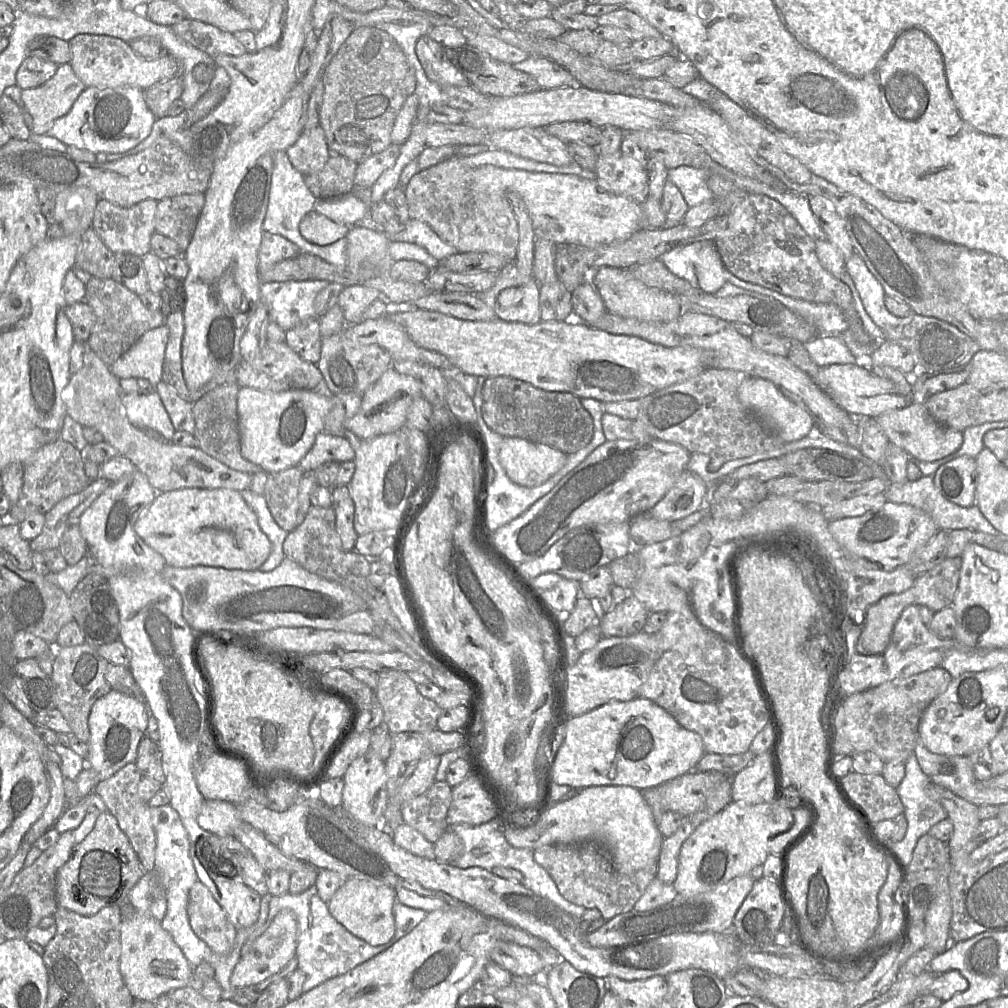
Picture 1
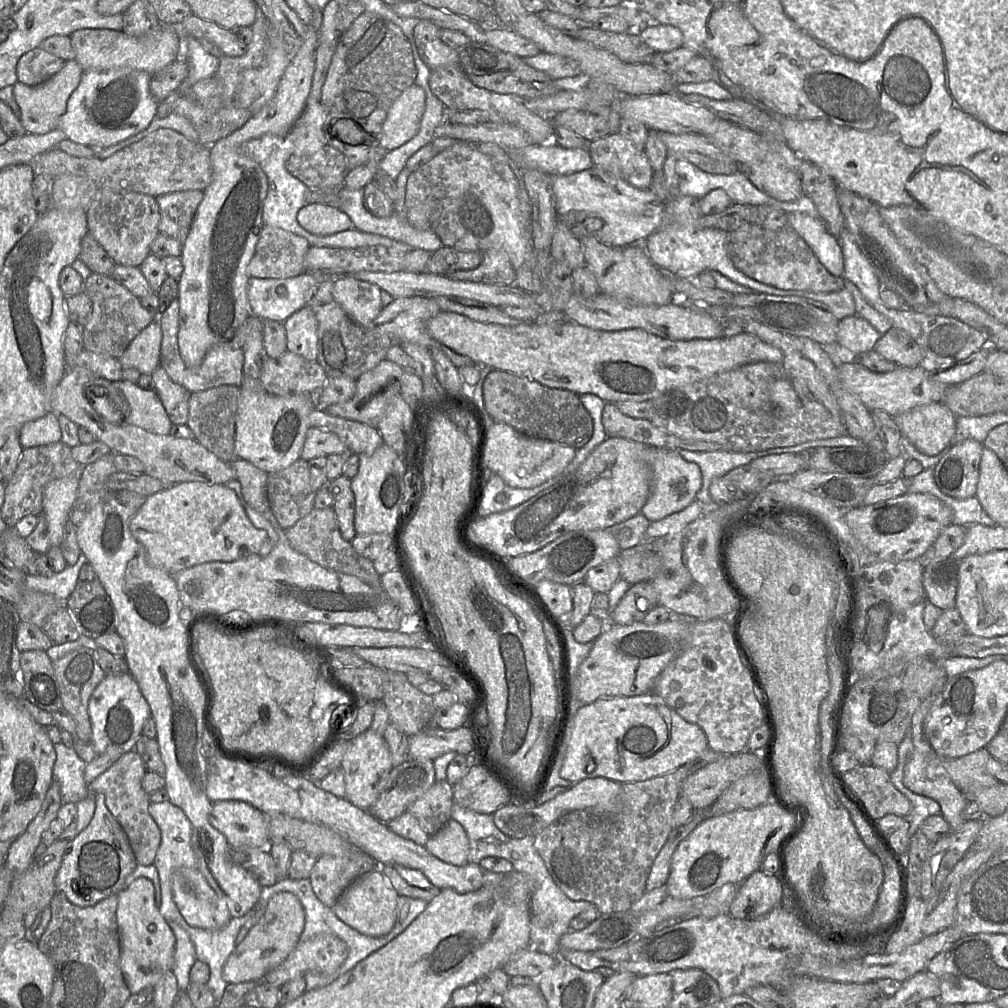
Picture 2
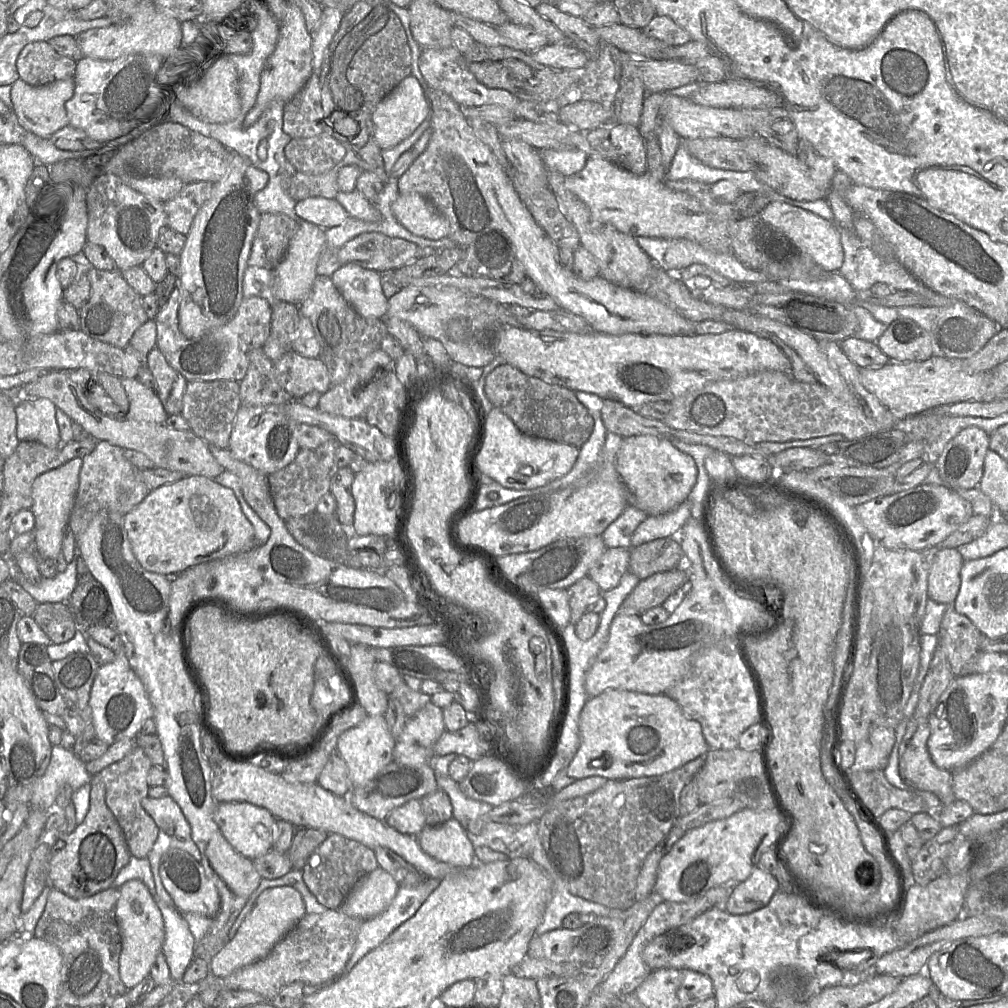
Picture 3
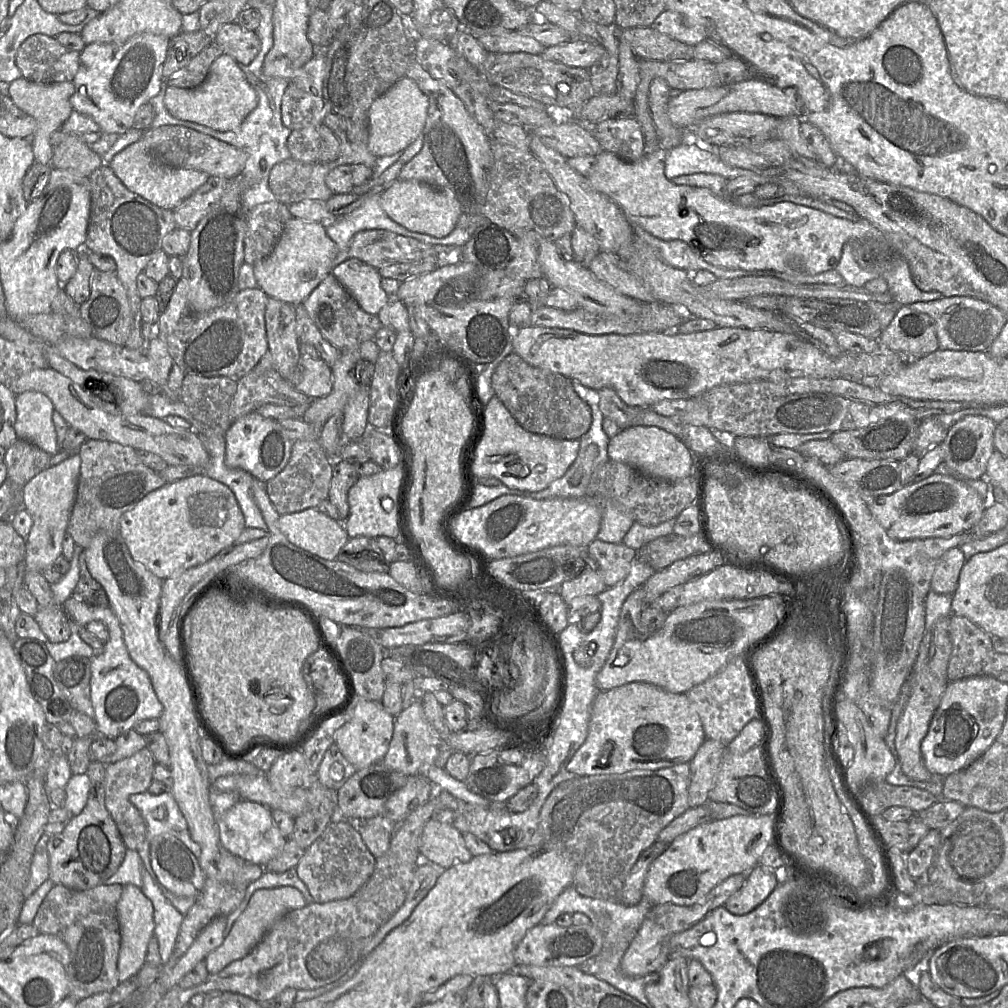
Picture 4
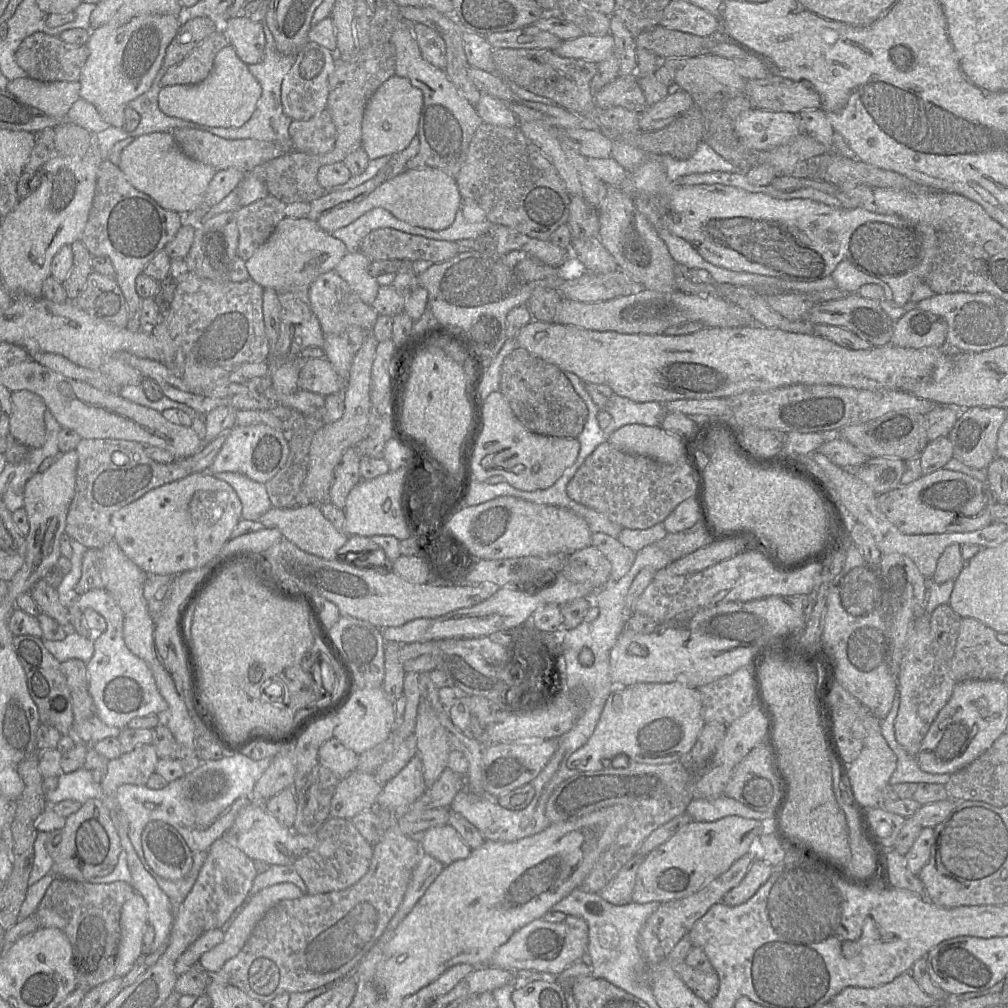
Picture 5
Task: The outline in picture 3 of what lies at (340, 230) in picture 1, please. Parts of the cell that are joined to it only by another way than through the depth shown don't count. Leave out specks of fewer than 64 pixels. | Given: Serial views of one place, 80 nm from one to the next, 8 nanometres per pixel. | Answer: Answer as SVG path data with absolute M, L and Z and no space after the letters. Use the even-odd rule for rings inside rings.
M308 198L297 202L296 216L302 220L328 229L343 223L349 216L335 199Z

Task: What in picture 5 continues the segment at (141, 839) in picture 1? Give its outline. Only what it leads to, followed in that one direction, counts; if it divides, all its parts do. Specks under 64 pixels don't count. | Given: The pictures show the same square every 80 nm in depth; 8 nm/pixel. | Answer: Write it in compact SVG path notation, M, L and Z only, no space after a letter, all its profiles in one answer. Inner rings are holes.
M142 744L120 757L108 760L101 787L107 798L117 801L116 794L123 784L146 785L155 772L159 757L154 746Z

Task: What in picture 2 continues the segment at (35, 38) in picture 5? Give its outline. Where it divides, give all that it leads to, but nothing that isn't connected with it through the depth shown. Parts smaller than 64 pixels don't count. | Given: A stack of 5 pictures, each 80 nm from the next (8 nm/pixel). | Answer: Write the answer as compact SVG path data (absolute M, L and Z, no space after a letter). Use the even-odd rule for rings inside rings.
M37 47L21 56L16 66L20 83L36 87L58 73L65 61Z

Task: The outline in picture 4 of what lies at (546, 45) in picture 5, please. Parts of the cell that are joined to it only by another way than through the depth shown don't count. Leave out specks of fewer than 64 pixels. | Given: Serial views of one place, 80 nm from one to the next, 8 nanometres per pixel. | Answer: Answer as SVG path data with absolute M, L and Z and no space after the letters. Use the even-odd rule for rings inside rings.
M518 31L486 34L477 37L479 43L490 52L527 52L540 54L544 46L536 39Z

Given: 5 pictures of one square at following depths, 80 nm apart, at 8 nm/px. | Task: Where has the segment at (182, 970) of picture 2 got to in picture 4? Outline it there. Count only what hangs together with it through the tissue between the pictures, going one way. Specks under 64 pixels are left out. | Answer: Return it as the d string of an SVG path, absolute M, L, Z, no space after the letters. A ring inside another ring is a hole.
M142 867L142 886L140 887L142 892L151 900L154 908L154 936L158 940L159 952L163 961L166 964L173 953L177 936L179 934L180 926L184 919L184 915L179 912L174 905L163 895L162 891L155 884L151 875L148 873L145 867Z

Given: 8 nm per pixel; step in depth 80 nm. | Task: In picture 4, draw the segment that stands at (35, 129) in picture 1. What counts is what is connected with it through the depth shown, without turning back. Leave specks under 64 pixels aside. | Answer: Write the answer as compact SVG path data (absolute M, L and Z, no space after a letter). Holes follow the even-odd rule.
M19 78L9 83L8 93L15 105L37 122L36 130L31 137L31 145L35 163L50 164L53 148L50 145L50 136L60 130L64 122L70 116L72 107L70 97L75 92L72 81L58 82L54 84L38 84L25 78Z

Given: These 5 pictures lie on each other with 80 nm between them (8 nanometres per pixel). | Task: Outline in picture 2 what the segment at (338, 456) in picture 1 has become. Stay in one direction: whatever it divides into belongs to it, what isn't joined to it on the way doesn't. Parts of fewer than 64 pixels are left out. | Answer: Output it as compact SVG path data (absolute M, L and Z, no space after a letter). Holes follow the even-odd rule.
M310 427L306 433L300 458L309 462L314 458L344 453L354 454L336 434L327 430Z

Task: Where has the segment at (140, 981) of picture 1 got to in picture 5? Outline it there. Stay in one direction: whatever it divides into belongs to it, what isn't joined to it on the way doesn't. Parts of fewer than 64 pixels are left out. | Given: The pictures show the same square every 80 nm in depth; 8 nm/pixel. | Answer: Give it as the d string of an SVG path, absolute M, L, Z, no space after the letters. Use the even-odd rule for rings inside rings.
M134 890L133 895L123 904L120 915L120 940L115 960L115 976L123 978L142 955L143 935L148 925L148 908L145 899Z

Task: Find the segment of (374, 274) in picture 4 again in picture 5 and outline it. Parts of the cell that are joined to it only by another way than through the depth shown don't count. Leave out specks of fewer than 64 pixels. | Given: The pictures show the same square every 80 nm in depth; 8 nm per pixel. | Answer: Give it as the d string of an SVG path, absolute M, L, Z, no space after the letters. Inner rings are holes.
M361 252L347 253L334 268L360 299L368 305L373 304L380 287L376 278L369 274L370 262Z

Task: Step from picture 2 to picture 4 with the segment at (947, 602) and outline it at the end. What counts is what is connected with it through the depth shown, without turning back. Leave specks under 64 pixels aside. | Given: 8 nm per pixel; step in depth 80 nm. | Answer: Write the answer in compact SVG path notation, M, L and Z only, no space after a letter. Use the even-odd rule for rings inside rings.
M960 547L947 550L939 559L932 576L930 590L953 595L958 587L960 572L965 565Z

